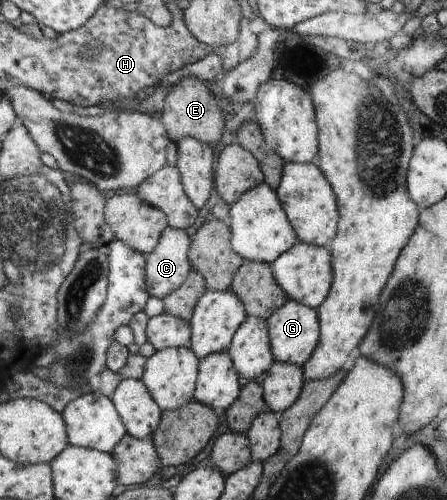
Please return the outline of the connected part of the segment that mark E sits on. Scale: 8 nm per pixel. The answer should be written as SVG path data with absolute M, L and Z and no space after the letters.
M187 77L171 87L171 93L165 97L165 107L161 111L161 119L167 130L169 141L179 143L185 137L193 137L201 143L217 143L223 133L223 114L217 97L211 93L209 81Z

